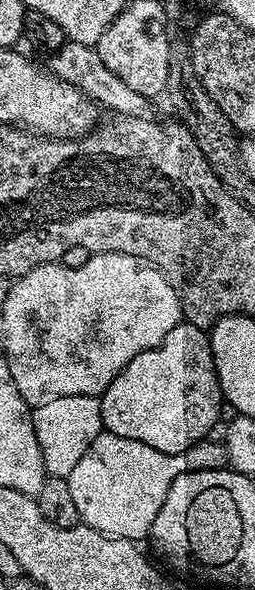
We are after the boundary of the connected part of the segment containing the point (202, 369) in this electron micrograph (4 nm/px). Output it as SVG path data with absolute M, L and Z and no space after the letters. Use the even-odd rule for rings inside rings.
M185 321L176 324L172 329L172 333L168 333L168 337L164 337L164 341L159 347L153 347L150 351L140 352L135 359L127 365L112 381L112 385L108 385L108 389L102 392L100 396L102 404L102 425L105 430L110 431L113 435L119 435L125 439L135 439L144 445L152 445L152 449L156 449L160 453L168 453L169 455L179 455L184 453L190 447L203 442L207 438L206 435L218 423L218 414L224 408L224 400L222 391L218 388L218 374L214 368L214 358L212 357L212 349L210 348L210 336L205 330Z

